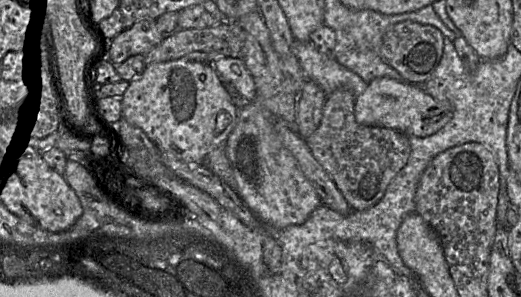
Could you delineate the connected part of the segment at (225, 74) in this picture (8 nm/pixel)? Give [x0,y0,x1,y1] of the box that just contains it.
[213,57,257,101]

